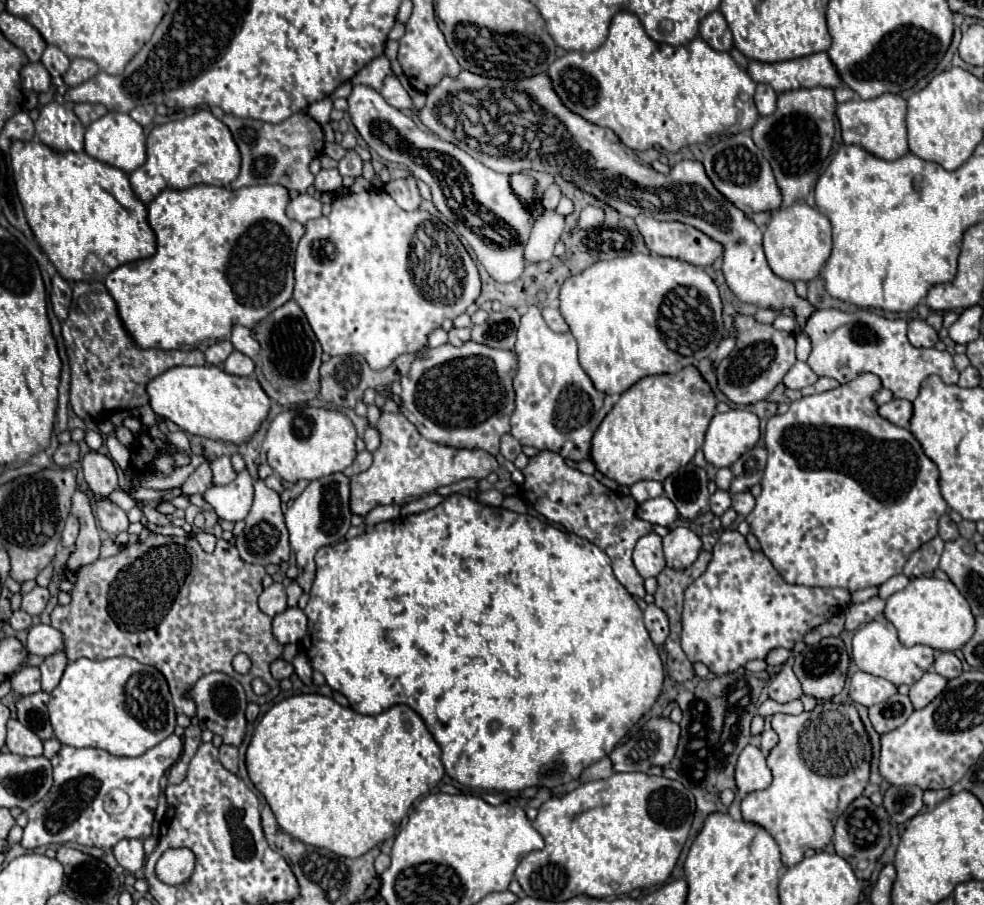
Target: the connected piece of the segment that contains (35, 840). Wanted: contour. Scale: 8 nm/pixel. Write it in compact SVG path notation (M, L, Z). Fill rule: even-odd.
M172 734L136 758L112 756L98 748L62 748L52 760L54 786L44 800L30 806L26 812L28 826L24 828L22 846L34 850L50 844L76 842L82 846L112 848L122 838L146 840L152 834L154 810L160 796L160 778L180 758L182 740ZM112 788L122 788L130 796L130 806L122 814L108 814L104 810L104 796Z

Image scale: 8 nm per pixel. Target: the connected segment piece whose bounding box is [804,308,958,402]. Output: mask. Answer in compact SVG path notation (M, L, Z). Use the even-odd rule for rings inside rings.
M834 308L814 310L806 320L804 334L812 342L812 352L806 364L818 376L828 376L840 384L848 384L860 374L876 374L882 380L882 388L888 388L894 398L914 400L922 380L936 374L946 384L958 382L958 370L950 352L938 352L936 348L914 348L906 338L908 322L898 318L890 320L868 310L840 312Z

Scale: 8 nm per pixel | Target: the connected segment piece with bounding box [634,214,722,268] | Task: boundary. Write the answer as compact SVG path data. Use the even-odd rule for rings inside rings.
M636 216L634 218L644 242L646 242L646 248L652 252L652 254L658 254L658 256L674 256L674 258L680 258L680 260L686 260L694 266L710 266L718 256L722 256L722 246L708 238L704 232L700 232L698 228L694 226L686 226L682 222L658 222L654 218L648 218L648 216Z

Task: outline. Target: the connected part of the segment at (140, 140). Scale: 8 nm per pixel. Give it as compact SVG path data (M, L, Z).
M108 112L106 116L98 118L86 128L86 154L96 158L98 162L110 164L120 168L122 172L130 174L132 170L140 168L146 158L146 136L138 122L134 122L128 114L122 112Z

